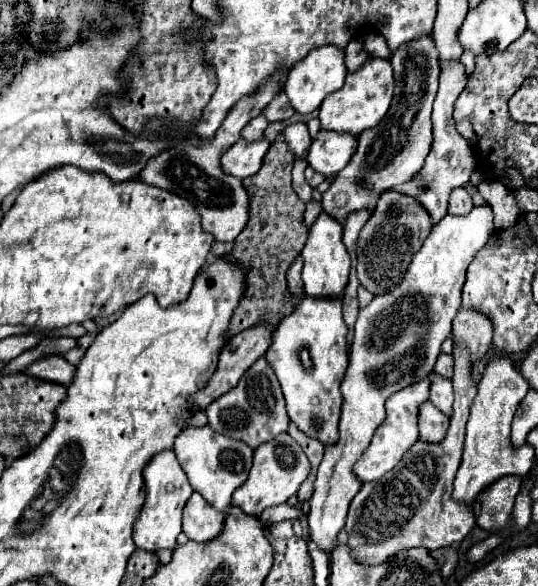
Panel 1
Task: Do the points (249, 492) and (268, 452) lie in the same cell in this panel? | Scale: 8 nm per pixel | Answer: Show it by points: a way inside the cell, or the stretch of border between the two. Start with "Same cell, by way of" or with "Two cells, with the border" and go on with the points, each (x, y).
Same cell, by way of (260, 489)

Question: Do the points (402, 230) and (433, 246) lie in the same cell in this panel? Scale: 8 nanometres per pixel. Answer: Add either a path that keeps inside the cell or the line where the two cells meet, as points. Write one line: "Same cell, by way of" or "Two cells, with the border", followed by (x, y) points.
Two cells, with the border (375, 296), (388, 294), (402, 282), (408, 270), (408, 265), (410, 265), (414, 255), (420, 250), (422, 243), (430, 234), (433, 224)

